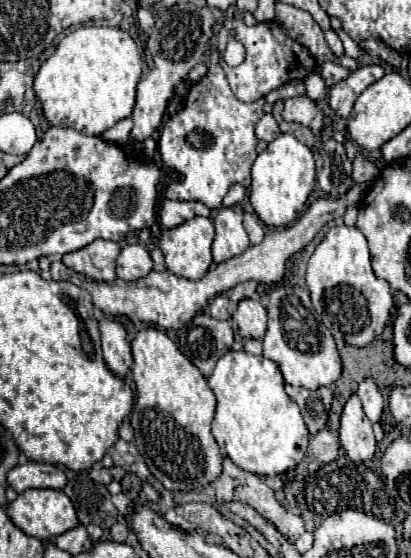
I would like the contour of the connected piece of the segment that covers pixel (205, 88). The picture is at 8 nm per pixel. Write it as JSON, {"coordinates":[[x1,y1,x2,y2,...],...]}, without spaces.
{"coordinates":[[207,63,207,67,207,75,191,87,185,107,163,123,159,153,165,169,177,175,165,191,167,199,201,201,209,209,219,209,231,185,251,185,251,165,257,157,255,125,263,117,265,99,255,103,239,101,233,95,221,65]]}

